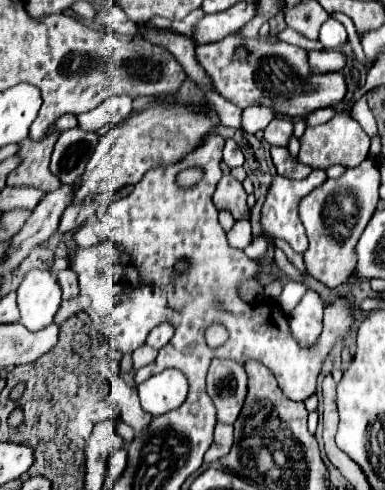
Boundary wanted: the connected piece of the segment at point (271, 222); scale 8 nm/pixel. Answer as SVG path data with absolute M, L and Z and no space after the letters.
M314 169L306 179L300 179L300 181L292 181L288 177L282 177L282 175L276 175L268 187L268 193L266 193L266 201L262 205L262 211L260 211L260 225L262 229L274 237L274 239L284 239L290 243L290 247L297 253L304 253L308 249L308 237L306 237L306 231L304 231L304 225L298 217L298 197L304 197L306 193L310 193L314 187L322 185L326 181L326 171L324 169Z

